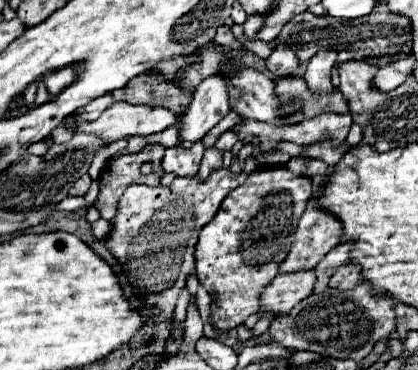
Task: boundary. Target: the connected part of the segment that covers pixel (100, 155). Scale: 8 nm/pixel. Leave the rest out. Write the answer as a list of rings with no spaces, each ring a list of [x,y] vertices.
[[[120,139],[107,146],[100,147],[96,150],[88,174],[92,180],[98,180],[101,171],[106,167],[109,159],[118,151],[127,146],[127,140]]]

